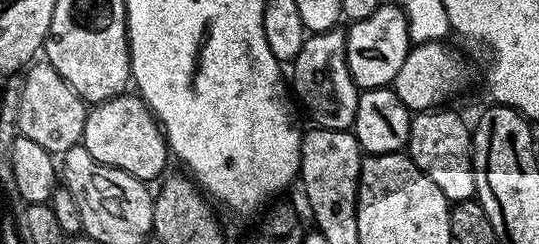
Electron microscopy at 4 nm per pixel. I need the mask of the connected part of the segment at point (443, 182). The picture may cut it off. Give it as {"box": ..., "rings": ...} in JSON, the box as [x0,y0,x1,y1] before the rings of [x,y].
{"box":[409,108,477,204],"rings":[[[450,108],[423,110],[409,119],[409,159],[423,172],[423,176],[439,187],[451,204],[468,202],[477,193],[473,171],[473,136],[470,123],[465,123]]]}

